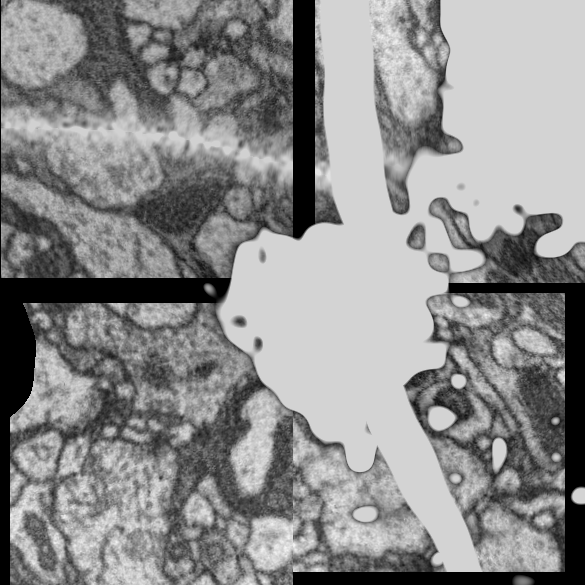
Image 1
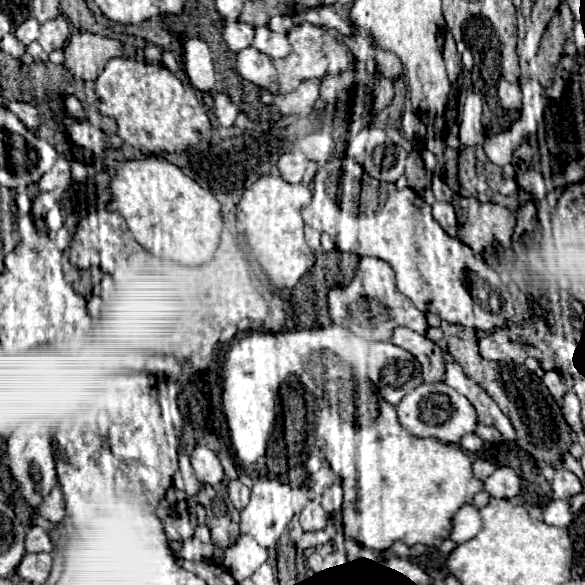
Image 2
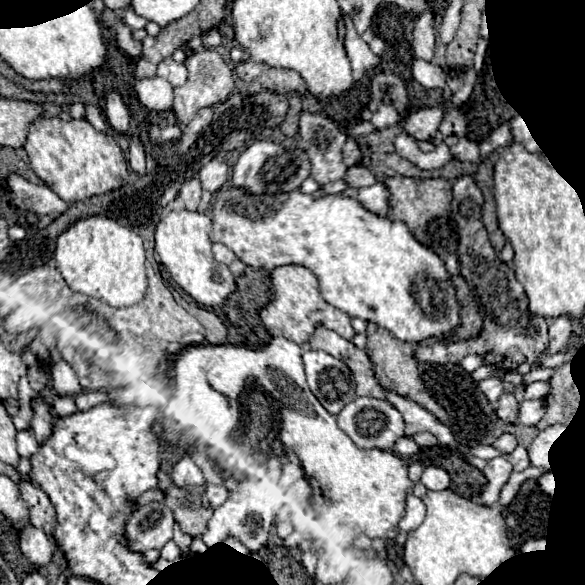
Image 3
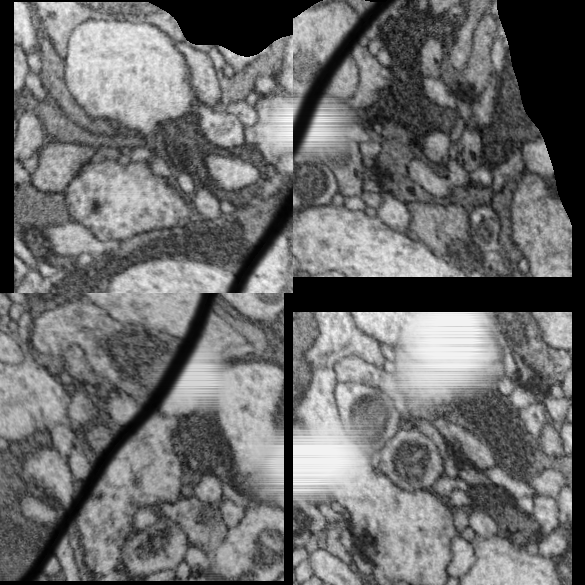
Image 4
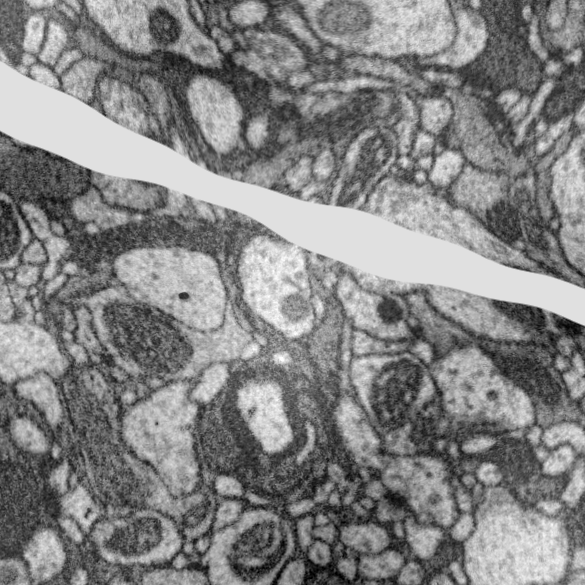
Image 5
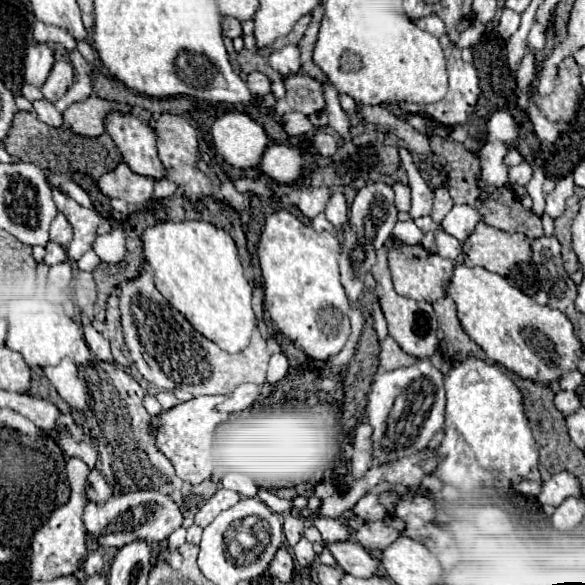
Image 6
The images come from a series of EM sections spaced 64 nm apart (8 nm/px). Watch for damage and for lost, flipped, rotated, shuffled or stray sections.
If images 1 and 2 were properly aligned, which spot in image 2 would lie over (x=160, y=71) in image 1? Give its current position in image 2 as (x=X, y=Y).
(x=236, y=28)

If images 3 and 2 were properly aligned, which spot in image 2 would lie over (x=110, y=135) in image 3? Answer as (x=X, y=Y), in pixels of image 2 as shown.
(x=189, y=91)

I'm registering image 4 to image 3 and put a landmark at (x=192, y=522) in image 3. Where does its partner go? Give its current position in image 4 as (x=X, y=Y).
(x=208, y=540)

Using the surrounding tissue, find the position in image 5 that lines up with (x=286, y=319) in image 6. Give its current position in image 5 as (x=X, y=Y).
(x=258, y=310)

